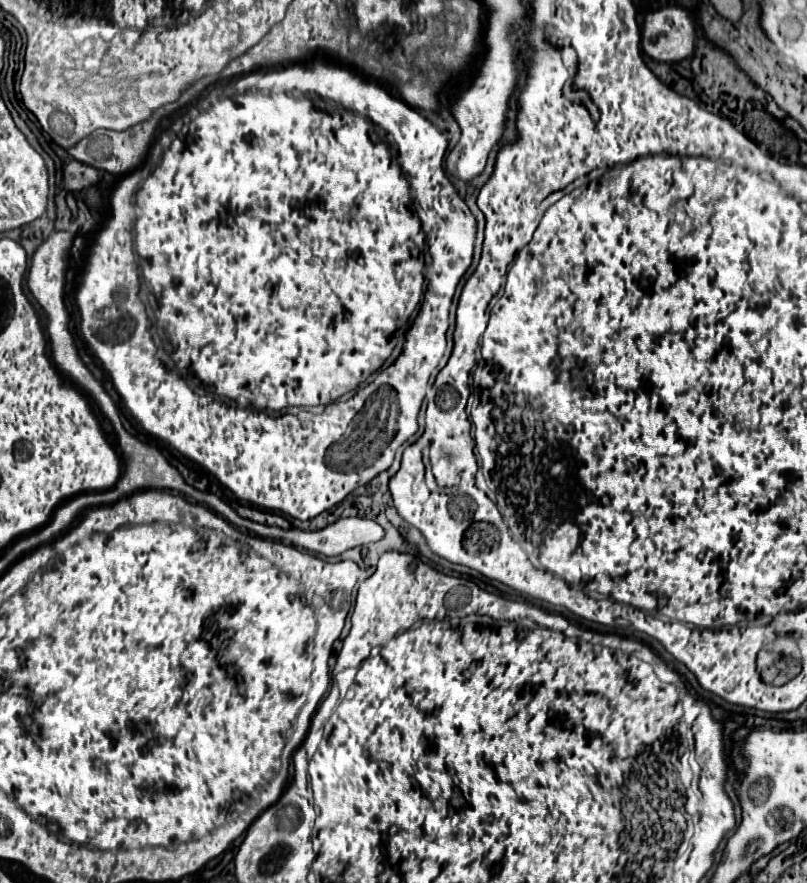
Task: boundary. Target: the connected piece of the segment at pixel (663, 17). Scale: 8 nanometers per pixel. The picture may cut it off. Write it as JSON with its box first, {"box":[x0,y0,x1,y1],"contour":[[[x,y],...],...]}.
{"box":[642,7,696,63],"contour":[[[662,7],[646,15],[642,25],[642,49],[654,61],[676,63],[692,55],[696,25],[682,7]]]}

